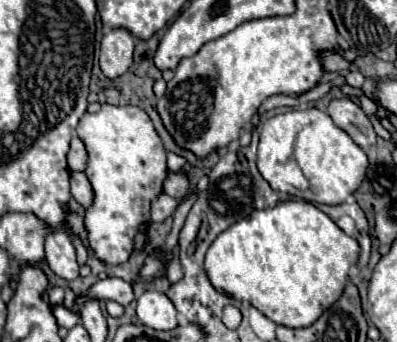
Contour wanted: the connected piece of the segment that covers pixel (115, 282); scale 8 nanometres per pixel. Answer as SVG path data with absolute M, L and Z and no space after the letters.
M105 278L99 280L85 298L77 298L79 304L87 302L89 298L99 298L99 300L115 300L119 302L123 308L127 308L133 300L133 288L129 282L121 280L121 278Z

